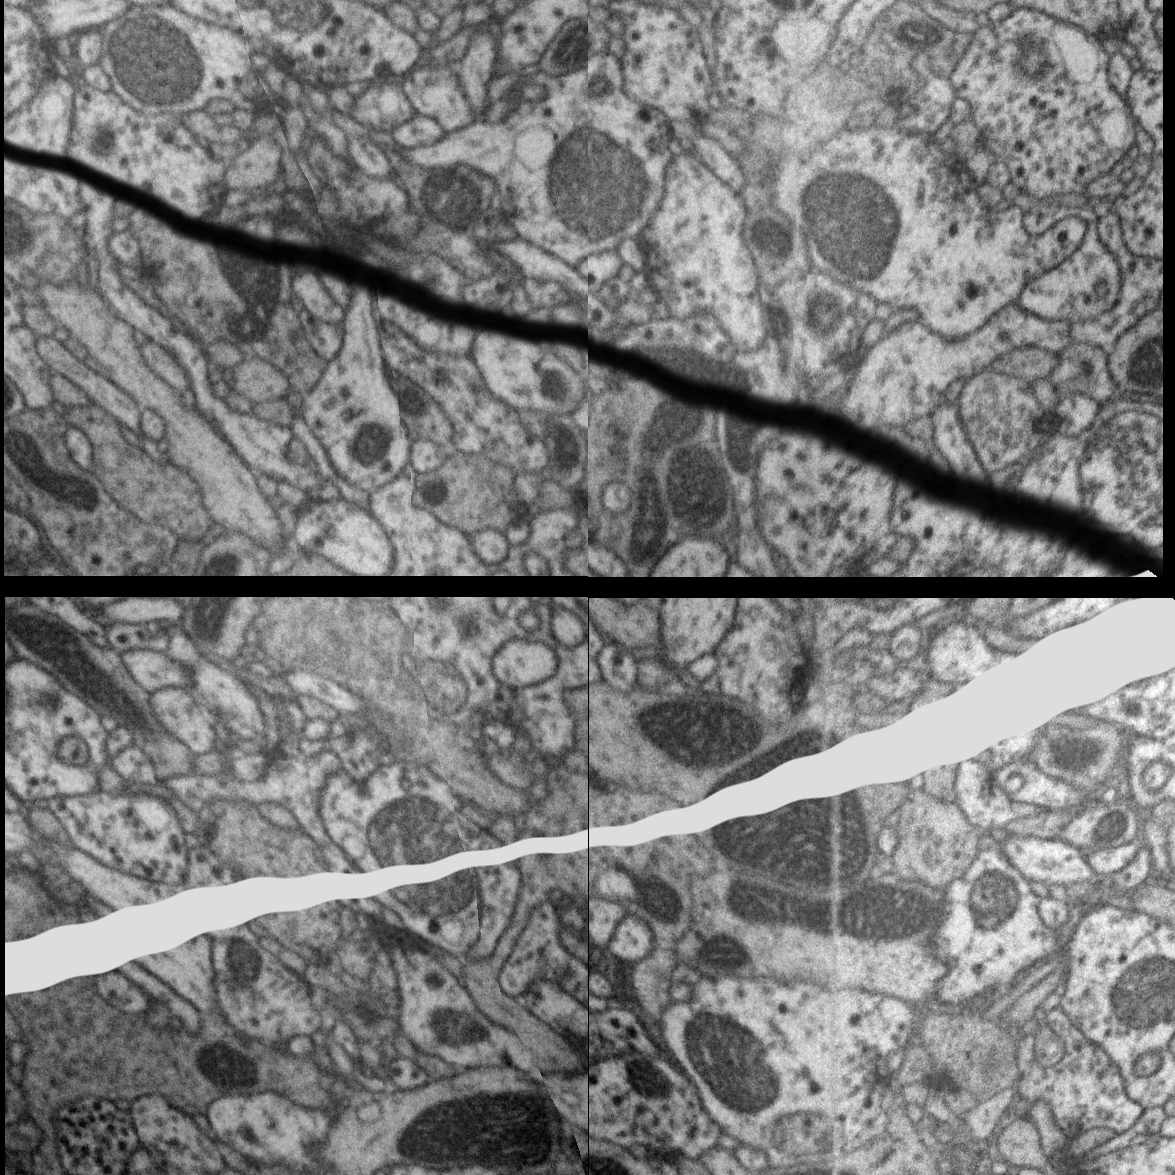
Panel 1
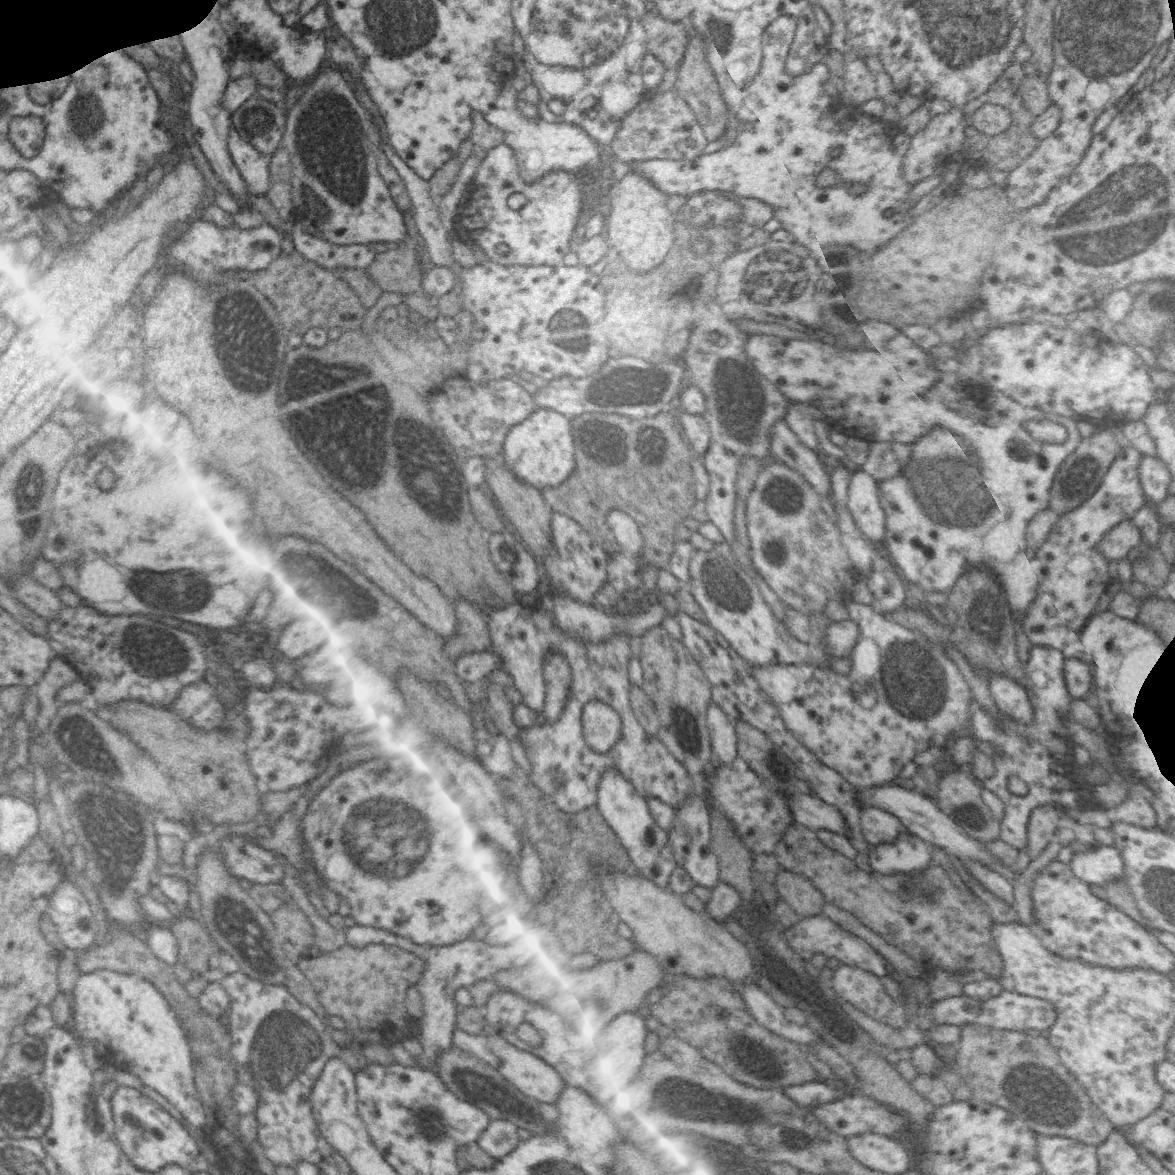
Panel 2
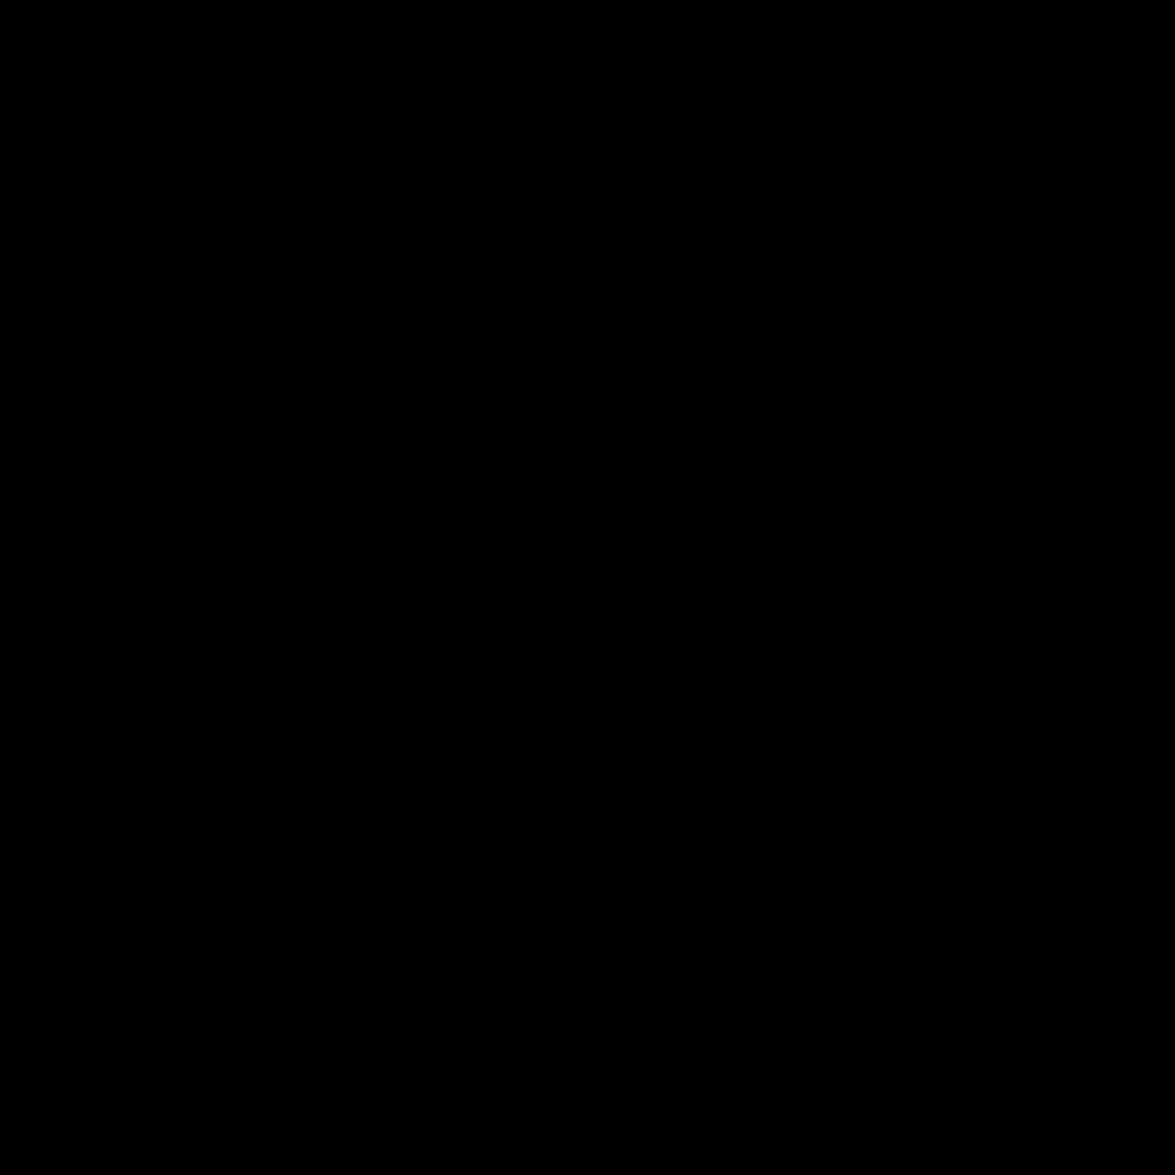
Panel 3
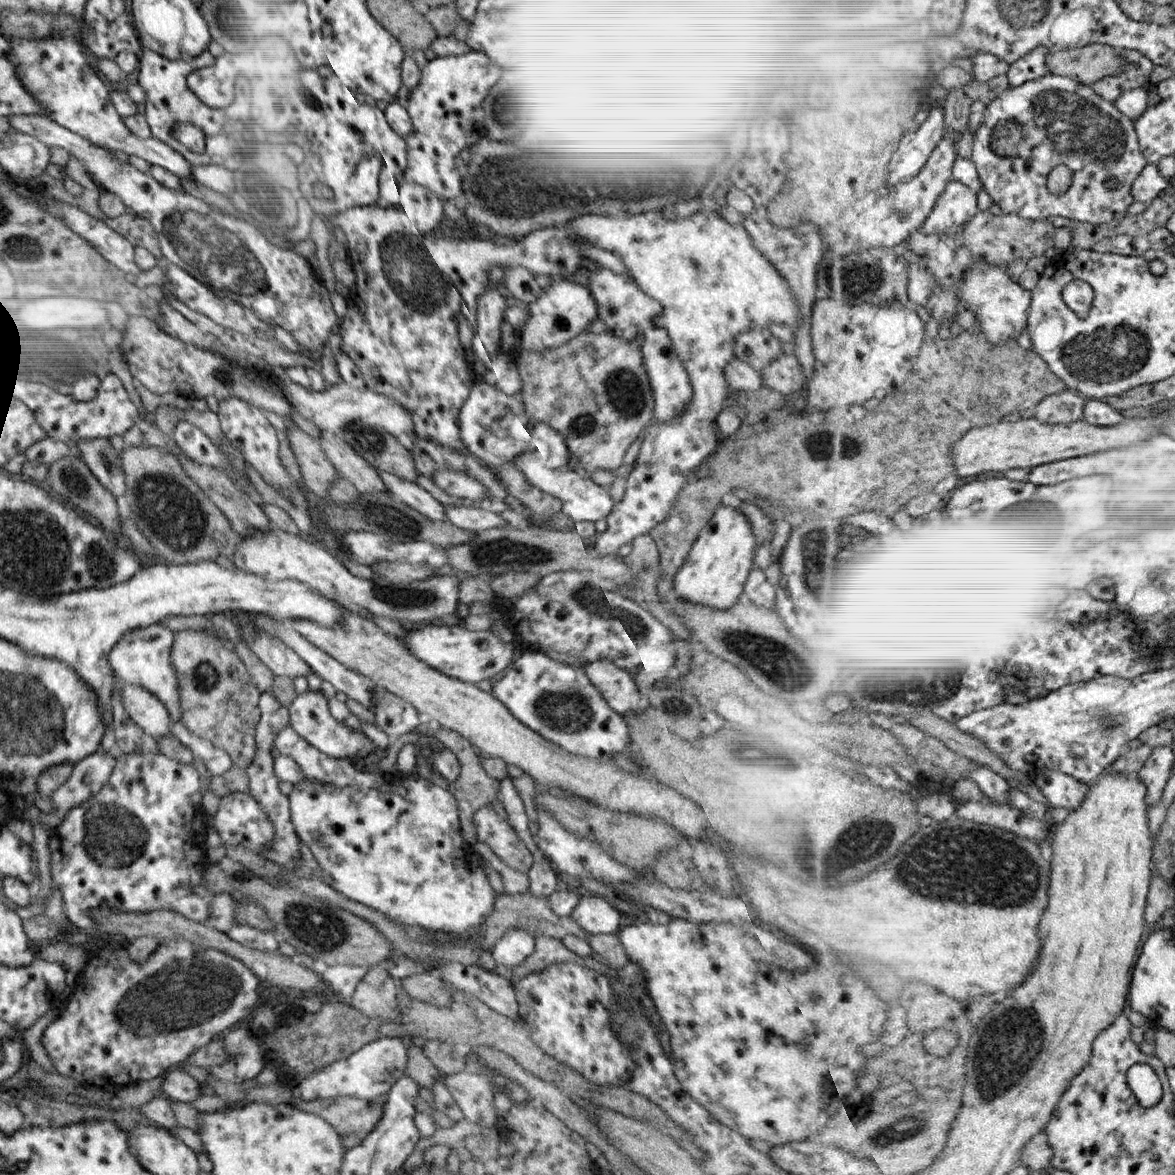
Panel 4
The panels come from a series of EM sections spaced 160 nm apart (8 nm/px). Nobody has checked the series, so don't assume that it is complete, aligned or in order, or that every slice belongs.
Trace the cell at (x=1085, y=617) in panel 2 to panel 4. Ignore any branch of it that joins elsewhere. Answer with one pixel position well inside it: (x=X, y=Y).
(x=443, y=111)

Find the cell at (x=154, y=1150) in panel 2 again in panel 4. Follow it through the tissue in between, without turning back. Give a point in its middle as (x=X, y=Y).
(x=160, y=1155)

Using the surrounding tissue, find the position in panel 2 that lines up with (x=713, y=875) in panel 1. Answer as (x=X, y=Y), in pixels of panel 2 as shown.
(x=329, y=520)

